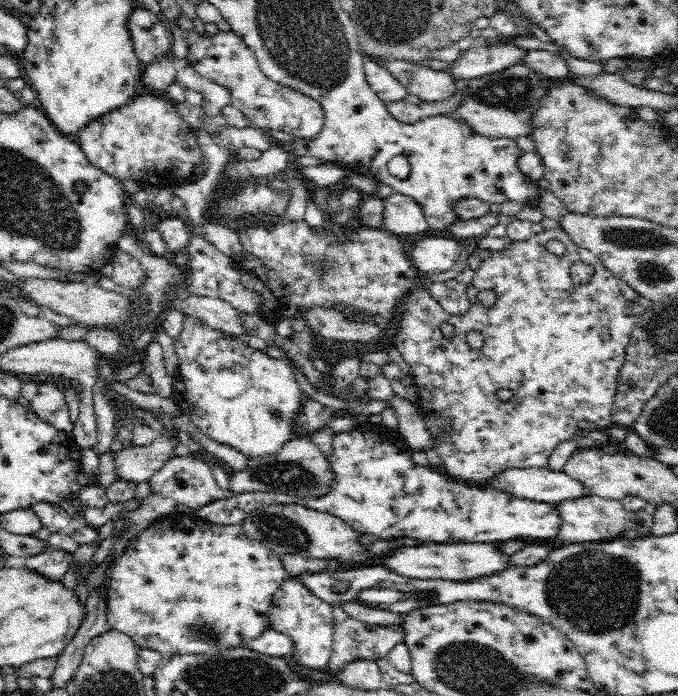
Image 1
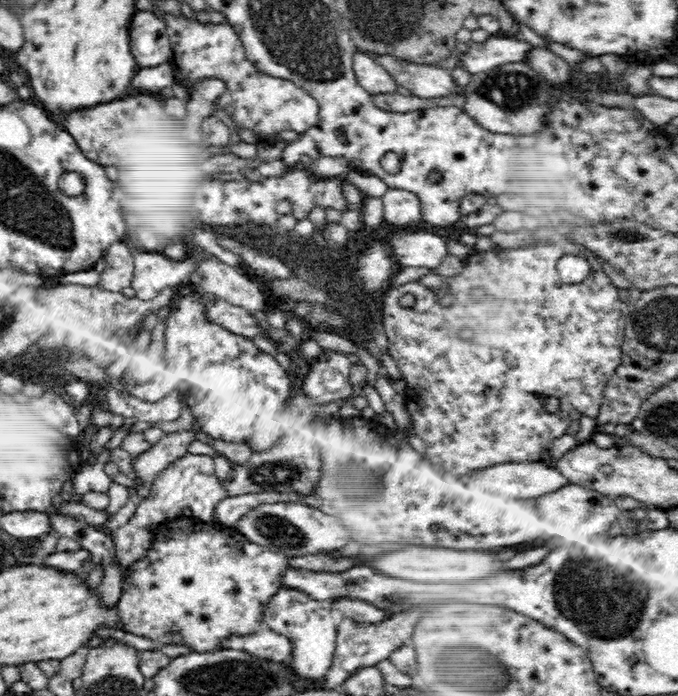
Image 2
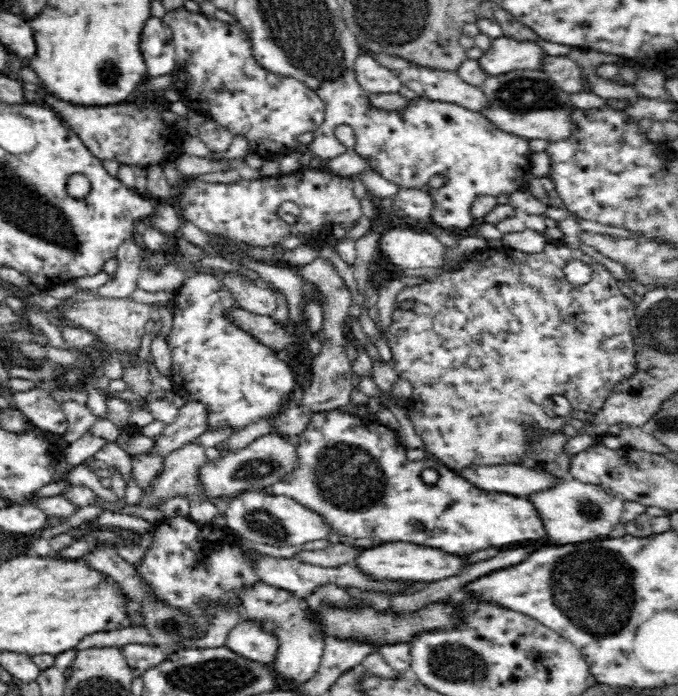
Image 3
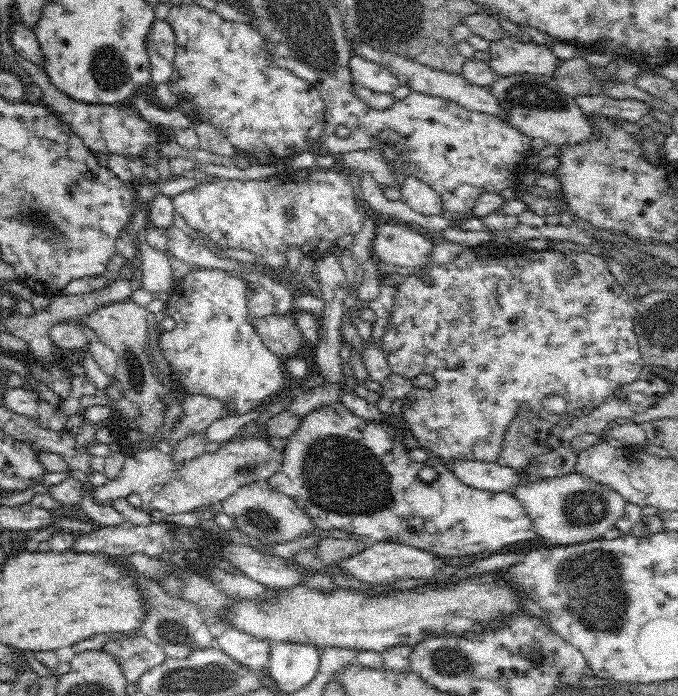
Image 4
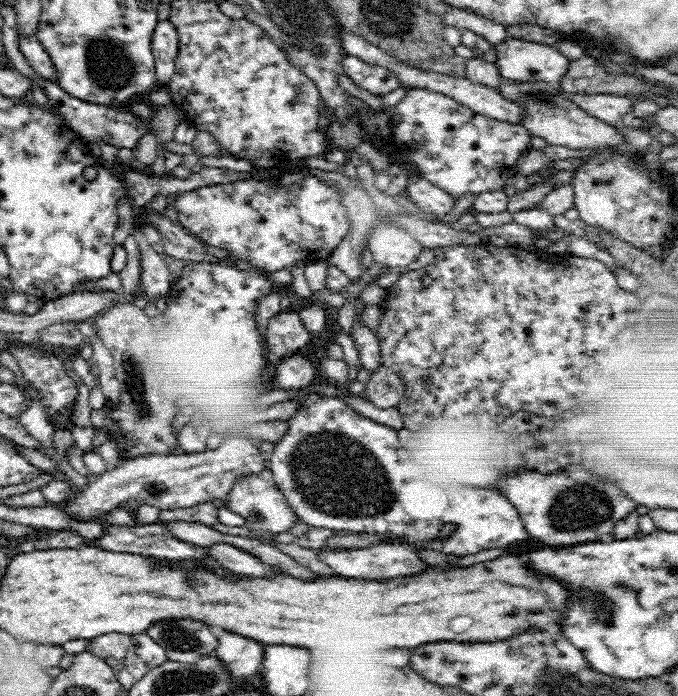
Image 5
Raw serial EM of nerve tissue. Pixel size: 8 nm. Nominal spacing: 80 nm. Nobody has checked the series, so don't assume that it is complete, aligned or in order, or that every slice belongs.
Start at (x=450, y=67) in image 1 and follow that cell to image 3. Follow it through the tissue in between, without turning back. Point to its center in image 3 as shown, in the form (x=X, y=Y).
(x=504, y=54)

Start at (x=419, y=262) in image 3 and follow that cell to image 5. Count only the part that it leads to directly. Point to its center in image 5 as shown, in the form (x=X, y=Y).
(x=391, y=246)

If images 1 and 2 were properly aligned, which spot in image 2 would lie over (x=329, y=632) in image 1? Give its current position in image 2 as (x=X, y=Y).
(x=336, y=635)

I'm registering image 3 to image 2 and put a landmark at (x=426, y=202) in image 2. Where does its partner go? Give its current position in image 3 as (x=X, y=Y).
(x=433, y=205)

